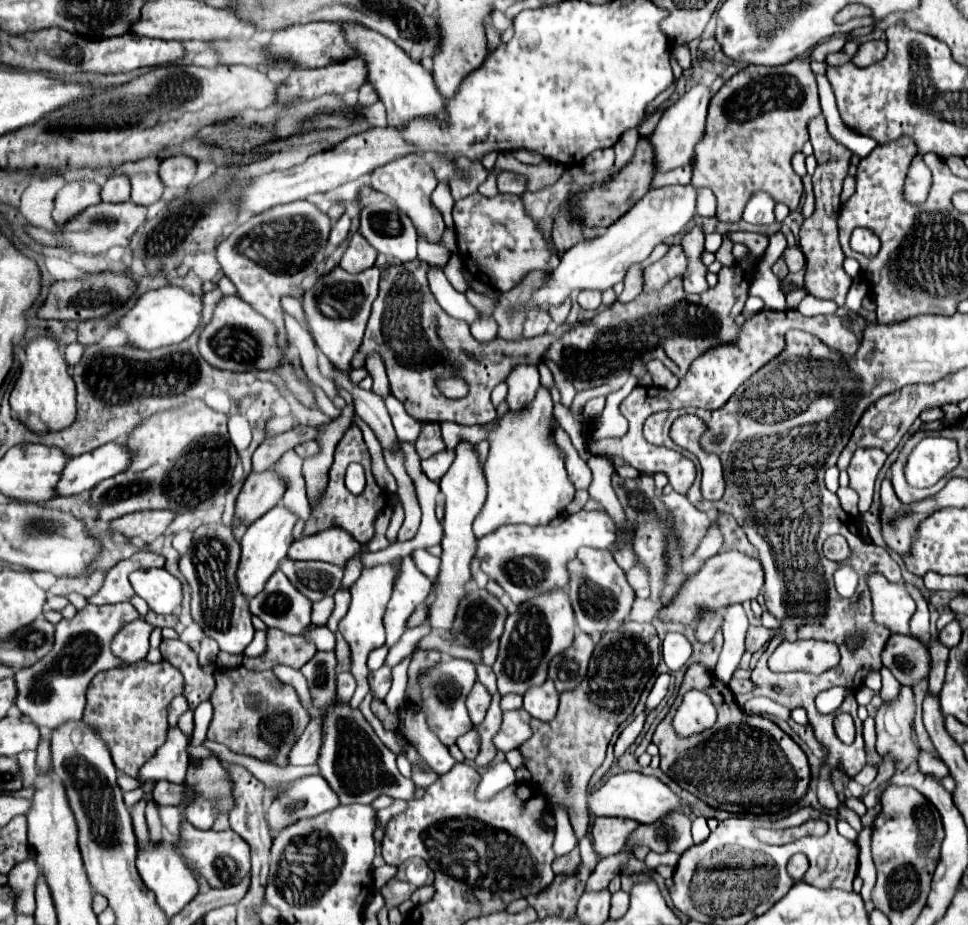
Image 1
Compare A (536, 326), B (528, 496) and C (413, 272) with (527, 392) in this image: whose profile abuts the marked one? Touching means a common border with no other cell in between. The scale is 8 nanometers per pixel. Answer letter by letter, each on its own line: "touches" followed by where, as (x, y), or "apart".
A: apart
B: touches (529, 402)
C: touches (516, 365)

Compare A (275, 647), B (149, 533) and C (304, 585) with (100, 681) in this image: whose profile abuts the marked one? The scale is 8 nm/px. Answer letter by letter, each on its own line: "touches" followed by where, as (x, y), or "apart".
A: apart
B: apart
C: apart

